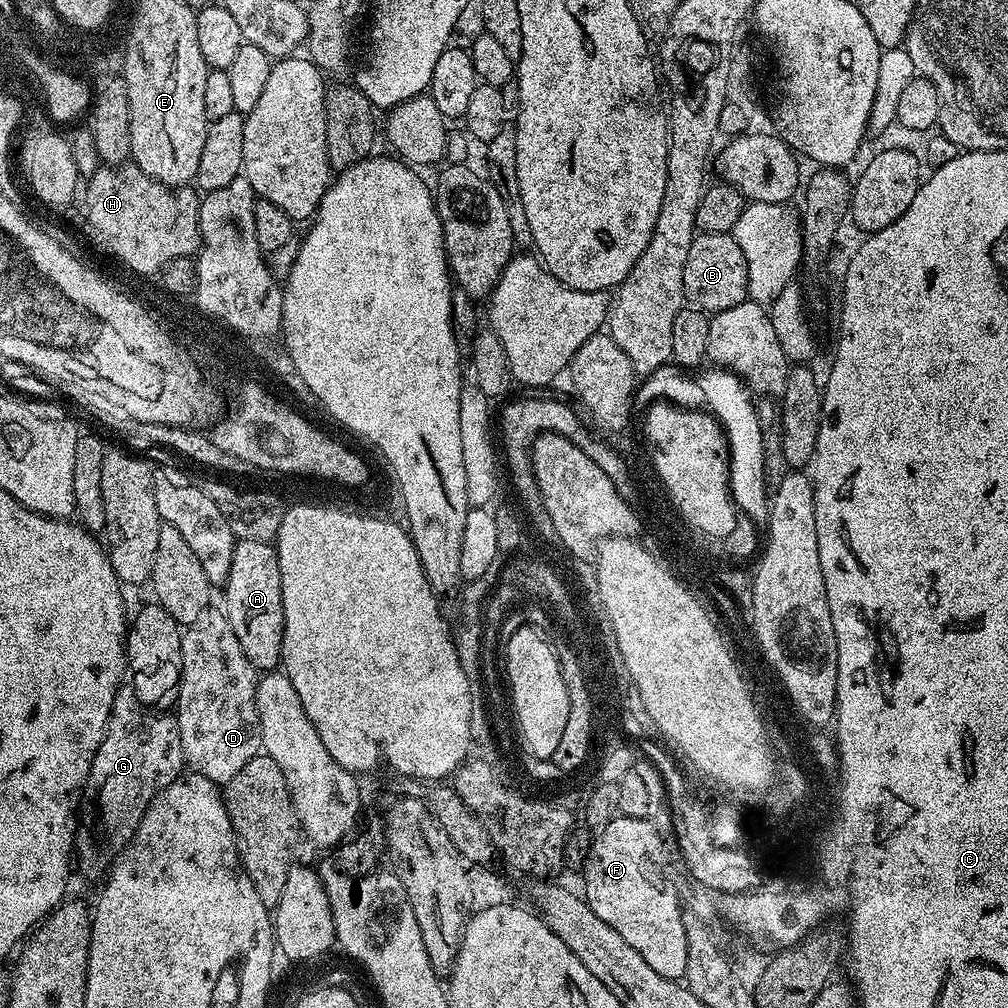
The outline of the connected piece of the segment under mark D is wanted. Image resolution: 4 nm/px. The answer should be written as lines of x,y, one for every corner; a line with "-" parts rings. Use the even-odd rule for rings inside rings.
209,607
183,629
182,674
174,715
182,738
185,765
191,771
226,786
250,762
261,755
260,723
256,709
256,667
242,654
238,638
219,607

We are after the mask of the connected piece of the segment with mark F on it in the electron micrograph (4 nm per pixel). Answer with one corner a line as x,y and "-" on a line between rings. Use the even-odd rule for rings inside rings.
617,815
600,832
600,837
591,841
586,859
583,861
584,901
606,922
622,934
622,939
647,962
657,974
667,980
683,981
686,974
686,926
684,925
685,909
682,907
680,894
675,883
668,881
664,871
668,868
668,852
664,849
664,836
655,828
652,820
639,820
624,815

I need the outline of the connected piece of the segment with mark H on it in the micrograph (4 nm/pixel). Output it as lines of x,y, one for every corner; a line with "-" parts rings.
136,164
101,165
87,179
84,194
98,230
98,244
138,270
150,272
172,256
193,257
203,243
199,195
188,186
172,189
150,178

